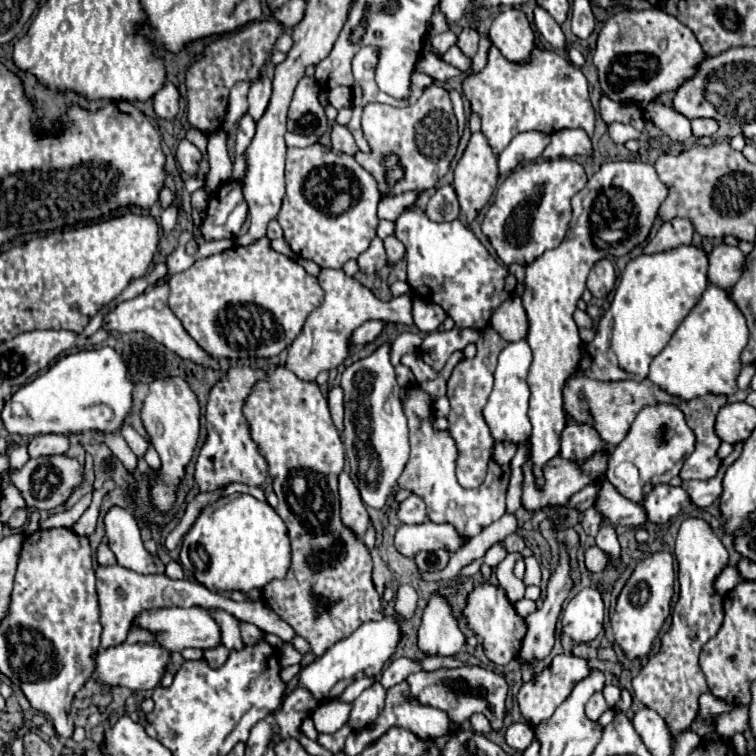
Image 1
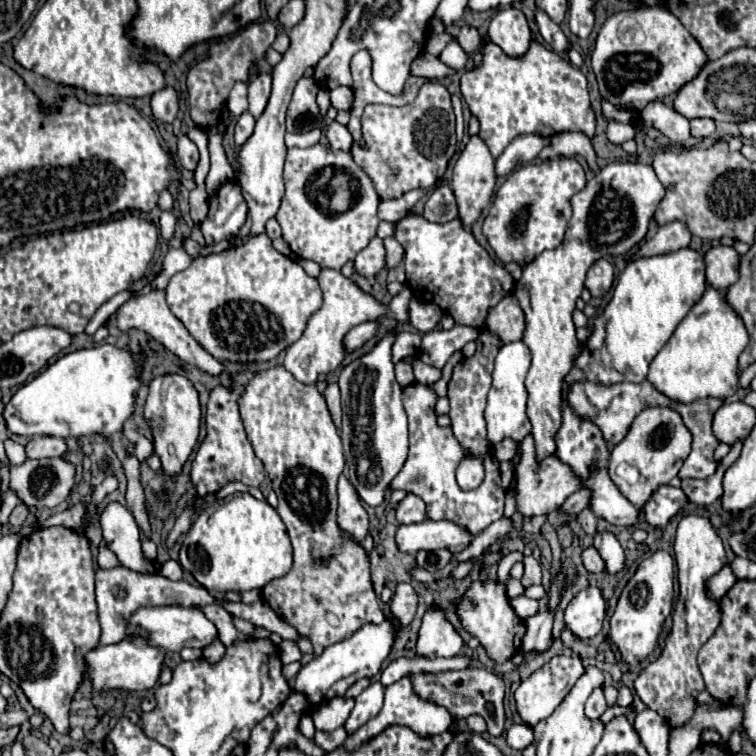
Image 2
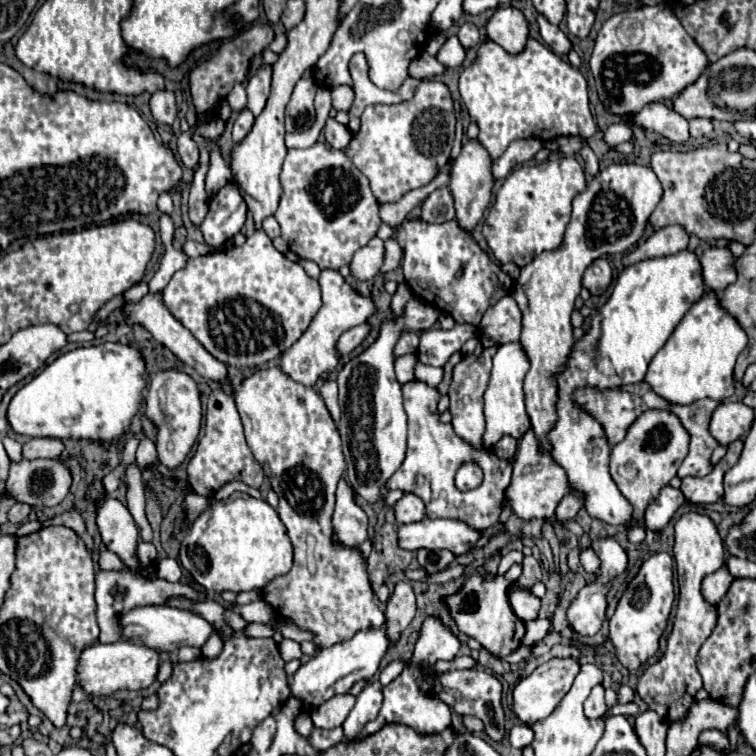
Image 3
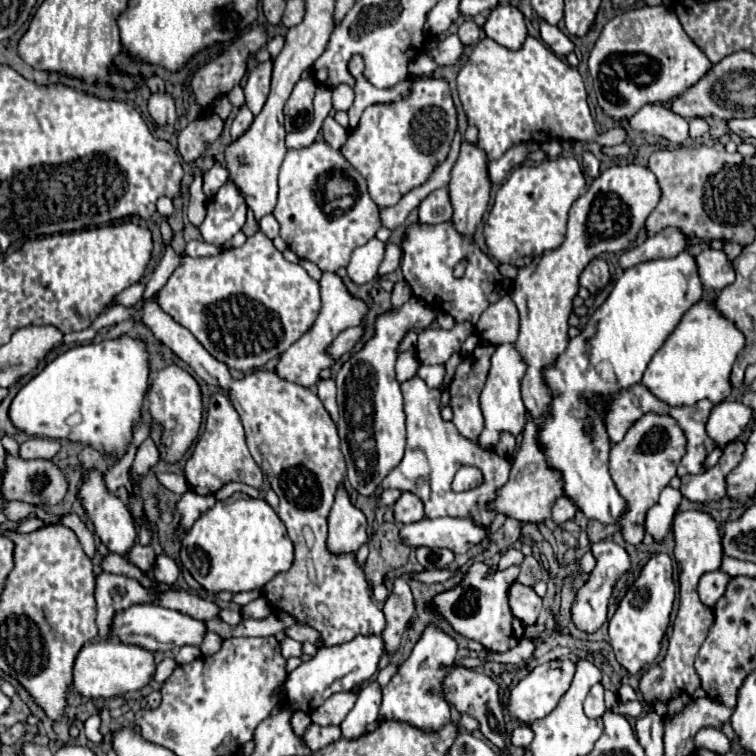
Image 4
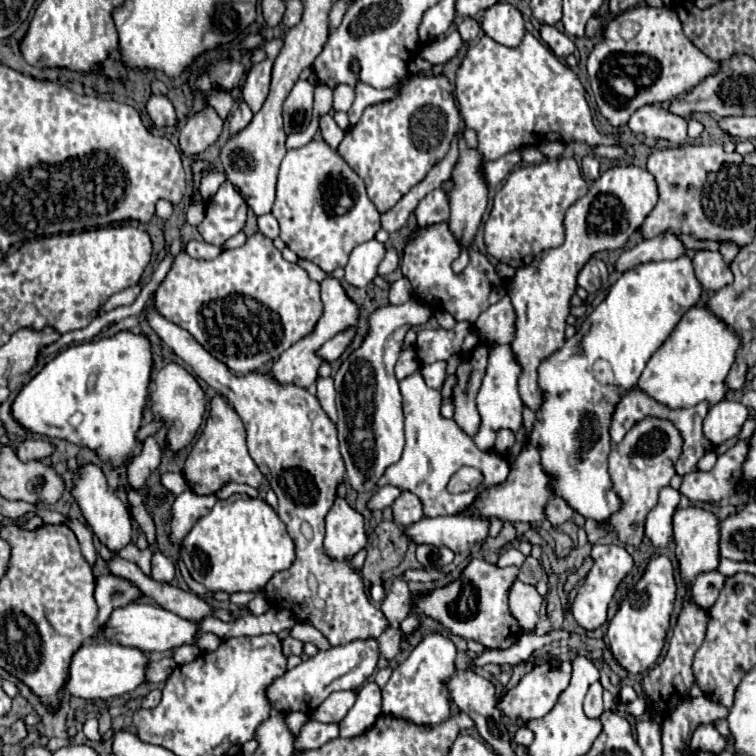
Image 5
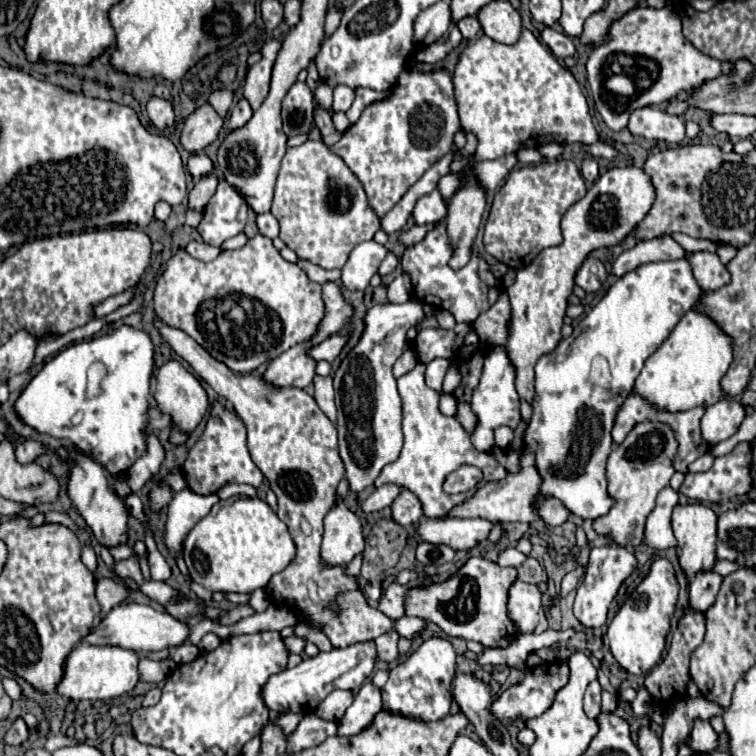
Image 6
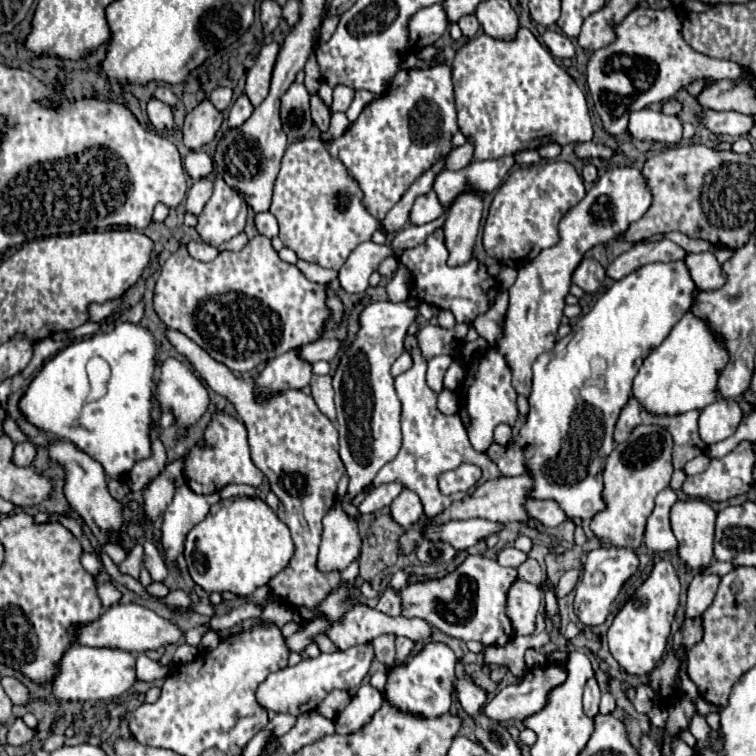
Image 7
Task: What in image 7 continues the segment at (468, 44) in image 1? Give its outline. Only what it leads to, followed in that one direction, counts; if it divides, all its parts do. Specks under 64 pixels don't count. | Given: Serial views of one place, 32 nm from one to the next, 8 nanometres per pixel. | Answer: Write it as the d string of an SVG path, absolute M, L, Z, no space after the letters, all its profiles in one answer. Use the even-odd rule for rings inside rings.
M472 14L472 16L462 16L462 18L458 20L458 26L460 26L460 30L462 30L462 34L464 34L466 38L474 38L476 32L480 30L480 22L476 20L474 14Z

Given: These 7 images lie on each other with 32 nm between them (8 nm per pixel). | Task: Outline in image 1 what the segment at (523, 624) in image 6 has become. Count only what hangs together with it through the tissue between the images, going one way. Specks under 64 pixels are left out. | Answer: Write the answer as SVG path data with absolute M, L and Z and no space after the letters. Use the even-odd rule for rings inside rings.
M523 598L520 602L514 602L514 608L522 618L526 618L528 614L537 610L537 604L533 600Z

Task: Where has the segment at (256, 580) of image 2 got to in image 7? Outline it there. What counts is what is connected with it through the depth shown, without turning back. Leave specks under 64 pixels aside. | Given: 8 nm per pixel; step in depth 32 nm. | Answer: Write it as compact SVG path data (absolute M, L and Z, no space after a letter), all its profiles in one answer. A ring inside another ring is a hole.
M232 497L213 505L208 516L186 536L186 564L192 580L206 592L230 592L240 598L270 582L294 554L288 526L257 497Z

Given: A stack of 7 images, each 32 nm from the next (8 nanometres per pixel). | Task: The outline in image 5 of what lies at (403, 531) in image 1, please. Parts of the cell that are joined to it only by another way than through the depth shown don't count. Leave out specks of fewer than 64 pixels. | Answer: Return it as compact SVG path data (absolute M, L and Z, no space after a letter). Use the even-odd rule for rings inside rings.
M444 516L444 518L422 518L406 534L416 544L448 546L452 552L466 552L472 546L488 538L490 522L482 518L466 516Z

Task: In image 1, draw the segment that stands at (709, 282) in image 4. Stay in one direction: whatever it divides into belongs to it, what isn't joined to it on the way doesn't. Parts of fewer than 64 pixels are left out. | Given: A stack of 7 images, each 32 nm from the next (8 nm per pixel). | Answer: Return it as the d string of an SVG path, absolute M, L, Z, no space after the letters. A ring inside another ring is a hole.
M716 246L708 252L708 280L730 290L742 276L744 254L736 246Z

